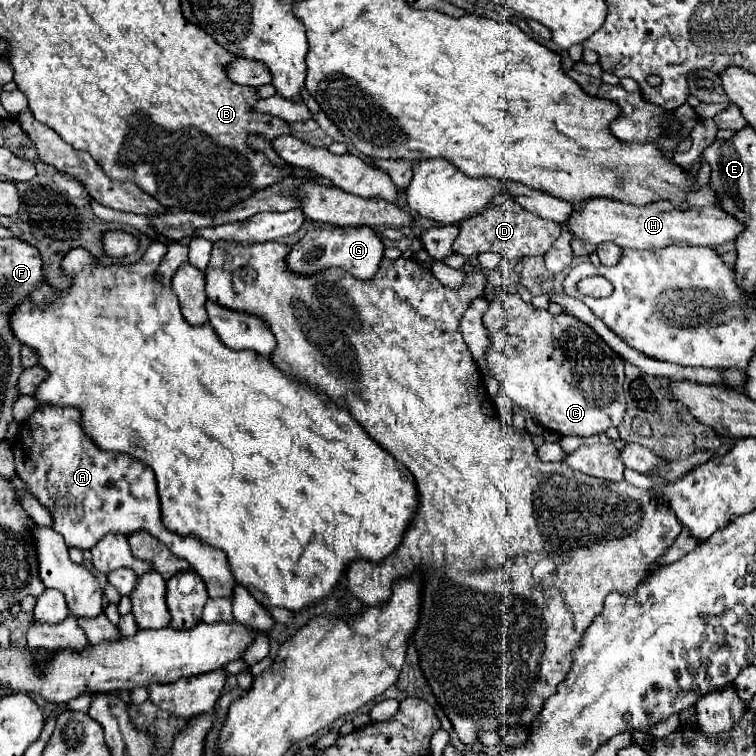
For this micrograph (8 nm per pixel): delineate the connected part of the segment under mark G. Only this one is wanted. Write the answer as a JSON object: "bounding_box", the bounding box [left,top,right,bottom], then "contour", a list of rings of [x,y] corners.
{"bounding_box":[286,225,384,279],"contour":[[[368,225],[336,227],[336,229],[326,229],[326,231],[314,229],[314,231],[308,231],[292,247],[286,263],[292,271],[302,273],[302,275],[312,275],[312,273],[318,273],[318,271],[328,269],[328,267],[340,267],[358,279],[370,279],[378,271],[378,265],[382,261],[382,251],[384,251],[382,239]]]}

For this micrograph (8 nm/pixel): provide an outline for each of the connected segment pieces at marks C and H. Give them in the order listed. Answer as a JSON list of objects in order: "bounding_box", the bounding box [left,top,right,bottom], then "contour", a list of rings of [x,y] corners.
[{"bounding_box":[484,295,626,437],"contour":[[[502,295],[492,301],[484,313],[484,325],[490,331],[492,341],[488,351],[488,367],[494,369],[496,379],[514,405],[526,409],[542,427],[560,435],[592,437],[622,423],[626,409],[622,391],[624,361],[588,325],[564,313],[550,315],[548,311],[538,311],[524,303],[518,295]]]},{"bounding_box":[566,199,744,249],"contour":[[[588,199],[586,203],[588,205],[570,213],[566,227],[572,235],[594,245],[610,241],[622,249],[660,249],[668,245],[718,247],[736,241],[736,237],[744,231],[744,225],[718,205],[680,211],[670,201],[656,201],[642,207],[612,199]]]}]

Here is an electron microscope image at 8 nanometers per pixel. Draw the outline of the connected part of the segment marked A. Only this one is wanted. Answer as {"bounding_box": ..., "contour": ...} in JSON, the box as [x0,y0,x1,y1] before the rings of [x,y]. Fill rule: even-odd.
{"bounding_box":[12,405,236,597],"contour":[[[38,405],[22,423],[12,451],[16,475],[26,483],[28,493],[50,511],[52,529],[64,537],[68,547],[92,549],[108,533],[130,535],[134,531],[148,531],[160,537],[176,557],[186,559],[190,567],[200,573],[210,597],[230,597],[236,579],[228,569],[224,553],[192,535],[168,531],[160,517],[152,469],[122,453],[100,453],[100,449],[80,433],[80,413],[76,413],[76,409]]]}

